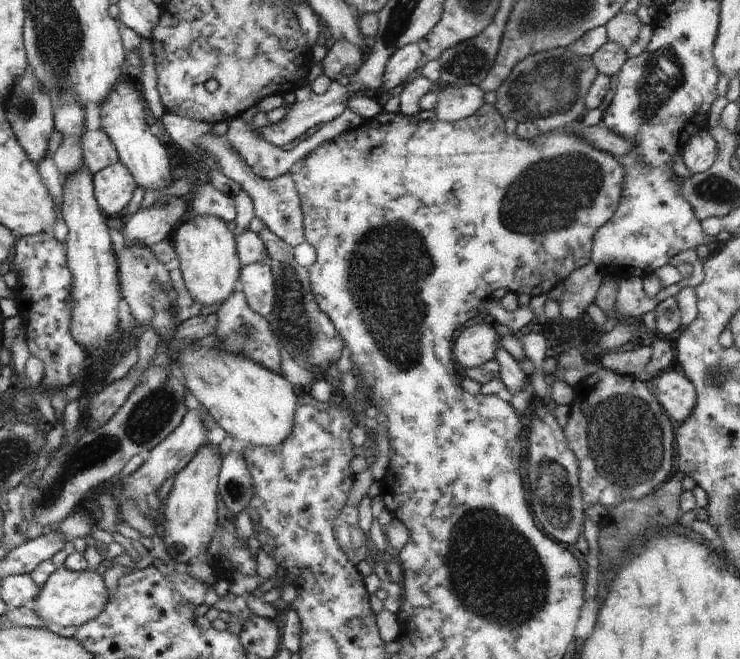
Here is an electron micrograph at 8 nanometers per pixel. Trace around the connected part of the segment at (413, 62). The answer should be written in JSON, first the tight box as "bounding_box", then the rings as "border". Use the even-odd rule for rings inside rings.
{"bounding_box":[382,42,422,90],"border":[[[416,42],[406,44],[406,46],[396,50],[388,58],[382,90],[390,90],[390,88],[396,88],[396,86],[404,84],[408,80],[408,76],[418,70],[422,58],[422,52]]]}

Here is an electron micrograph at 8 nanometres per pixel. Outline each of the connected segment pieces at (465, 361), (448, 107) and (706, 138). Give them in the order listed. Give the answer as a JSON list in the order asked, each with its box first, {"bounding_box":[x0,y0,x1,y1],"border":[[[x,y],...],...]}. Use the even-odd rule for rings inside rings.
[{"bounding_box":[453,315,501,368],"border":[[[481,315],[480,320],[475,325],[464,328],[454,340],[453,361],[462,368],[477,368],[484,362],[494,360],[494,352],[501,346],[501,326],[496,322],[492,324],[487,315]],[[482,318],[484,323],[480,321]]]},{"bounding_box":[434,85,484,122],"border":[[[478,85],[447,87],[438,92],[434,112],[438,121],[452,122],[469,118],[484,103],[484,92]]]},{"bounding_box":[682,131,718,175],"border":[[[708,131],[698,132],[684,145],[682,158],[693,175],[706,173],[718,158],[718,146]]]}]

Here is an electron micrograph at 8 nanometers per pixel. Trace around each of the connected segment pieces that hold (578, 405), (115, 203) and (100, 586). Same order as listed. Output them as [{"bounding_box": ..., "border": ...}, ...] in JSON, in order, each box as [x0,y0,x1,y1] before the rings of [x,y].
[{"bounding_box":[563,367,676,509],"border":[[[600,367],[595,374],[582,379],[576,387],[574,387],[574,390],[576,391],[576,396],[574,396],[574,401],[569,406],[570,419],[568,420],[568,424],[563,428],[563,432],[564,436],[566,436],[566,440],[568,440],[570,450],[572,450],[572,453],[578,460],[578,464],[580,464],[580,489],[585,507],[599,504],[609,509],[612,508],[612,506],[622,504],[624,500],[640,500],[649,494],[653,494],[656,489],[668,479],[670,472],[672,472],[676,430],[674,426],[672,426],[672,422],[665,413],[664,408],[658,403],[656,396],[648,389],[645,383],[645,377],[634,378],[631,375],[620,375],[605,367]]]},{"bounding_box":[93,162,136,216],"border":[[[116,162],[93,175],[94,198],[107,216],[121,212],[128,206],[136,182],[124,164]]]},{"bounding_box":[31,568,109,630],"border":[[[58,568],[50,574],[46,583],[41,586],[40,594],[34,598],[31,608],[45,623],[46,630],[59,630],[67,626],[83,626],[95,620],[108,604],[109,591],[102,576],[96,571],[73,572],[68,568]]]}]

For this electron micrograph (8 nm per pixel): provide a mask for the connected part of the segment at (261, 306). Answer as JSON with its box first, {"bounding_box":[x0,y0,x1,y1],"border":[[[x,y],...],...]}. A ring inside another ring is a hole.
{"bounding_box":[238,263,276,317],"border":[[[252,263],[241,268],[238,288],[243,292],[250,310],[262,317],[272,313],[276,298],[274,282],[274,274],[267,263]]]}

